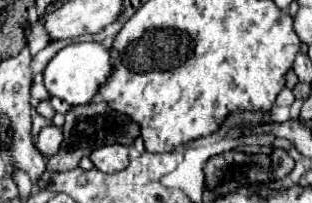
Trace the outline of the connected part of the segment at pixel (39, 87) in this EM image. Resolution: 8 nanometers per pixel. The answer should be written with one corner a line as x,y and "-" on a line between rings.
35,82
35,84
31,86
31,96
33,96
33,106
39,104
39,102
43,102
43,100
49,100
49,98
51,98
49,92
45,90
43,82

